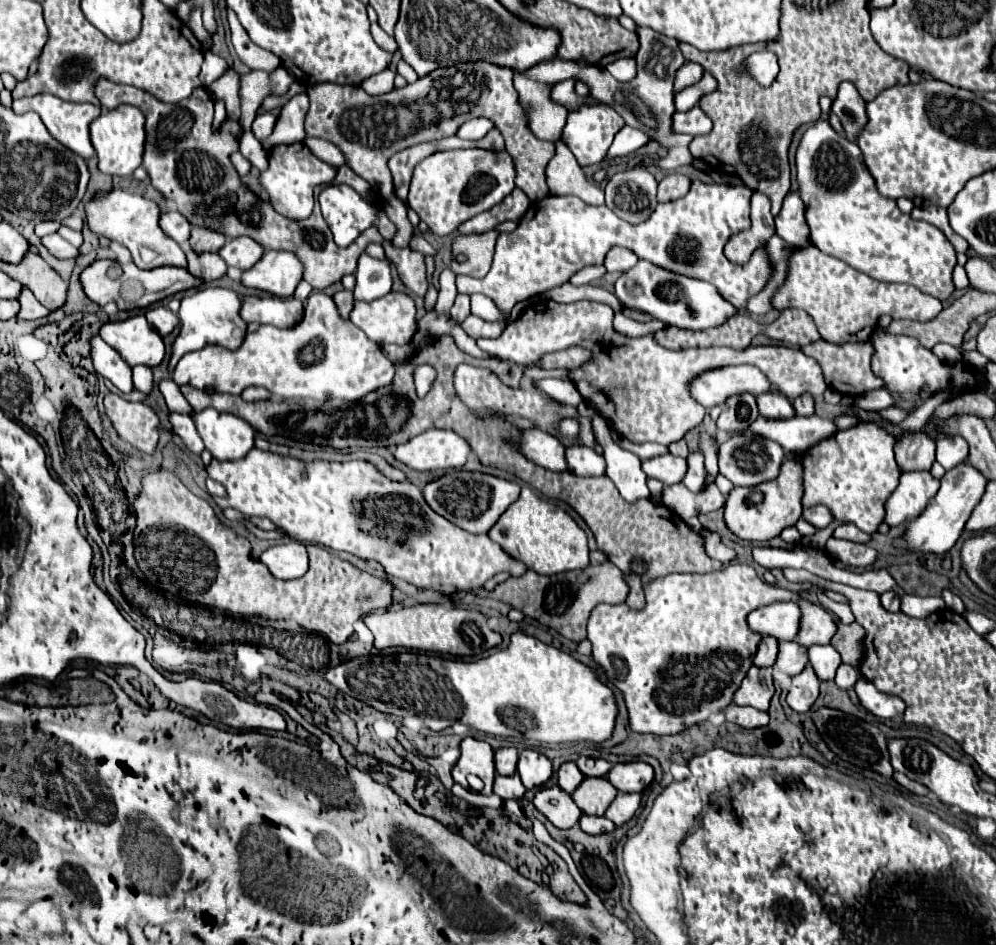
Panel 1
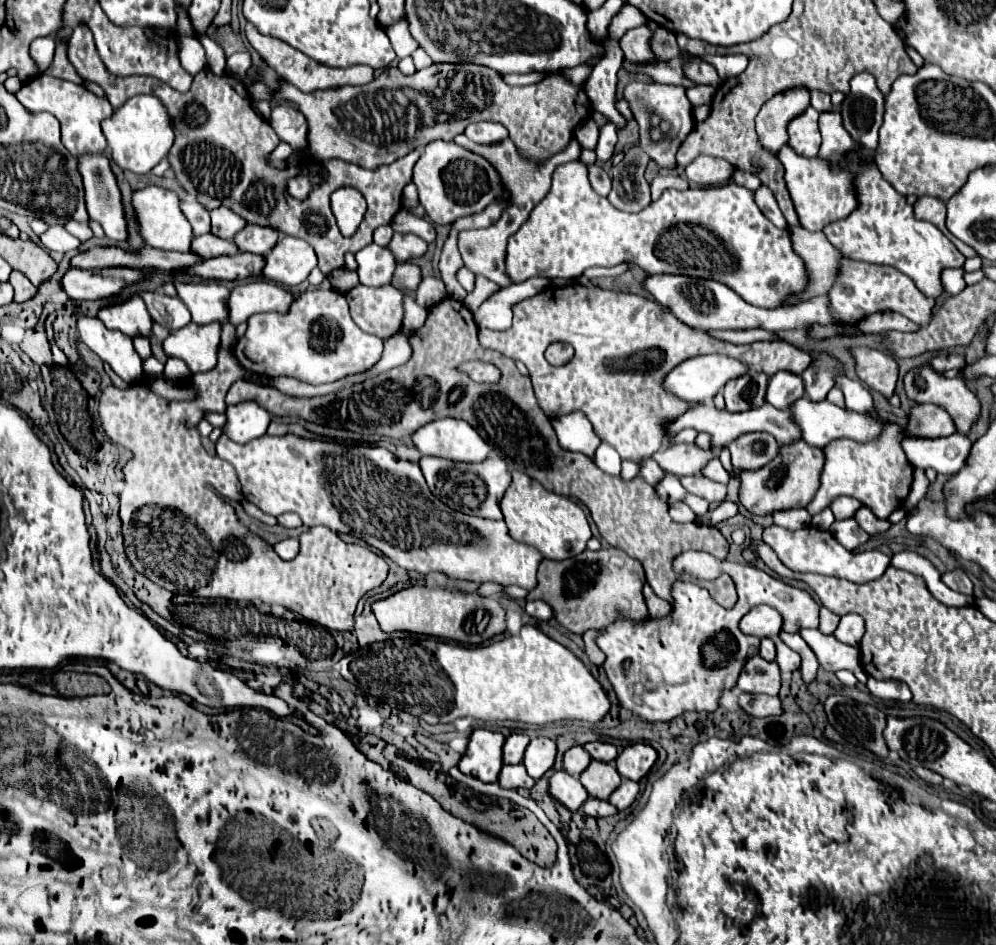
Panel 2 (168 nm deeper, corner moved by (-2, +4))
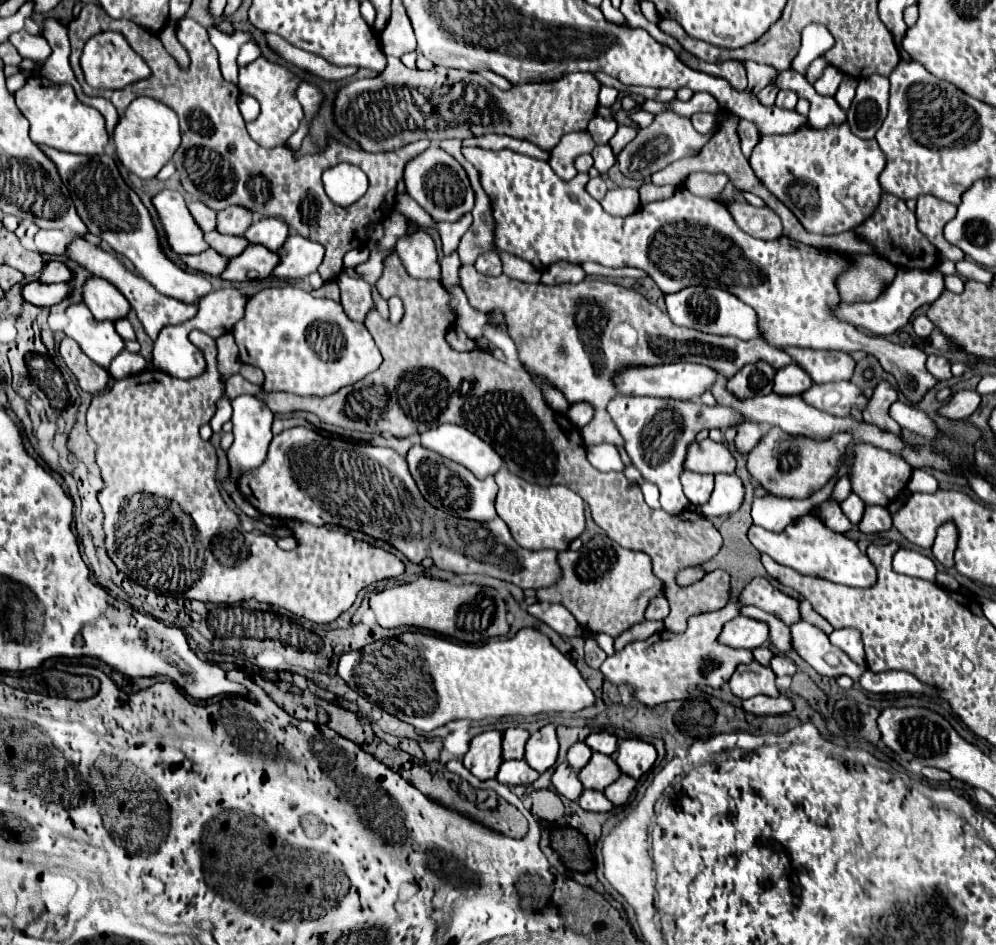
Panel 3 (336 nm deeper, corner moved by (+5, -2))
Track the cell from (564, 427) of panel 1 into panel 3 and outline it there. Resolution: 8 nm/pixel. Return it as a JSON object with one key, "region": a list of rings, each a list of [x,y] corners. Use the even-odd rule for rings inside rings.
{"region":[[[644,481],[644,483],[640,485],[640,489],[642,489],[642,495],[644,495],[648,507],[658,509],[658,487],[652,485],[652,483],[648,483],[648,481]]]}

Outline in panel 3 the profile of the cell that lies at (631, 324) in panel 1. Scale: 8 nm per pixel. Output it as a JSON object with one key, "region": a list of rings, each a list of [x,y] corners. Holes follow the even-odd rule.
{"region":[[[782,347],[782,351],[792,355],[798,367],[804,367],[804,371],[808,371],[812,383],[848,381],[854,371],[854,361],[844,351],[816,351],[798,347]]]}

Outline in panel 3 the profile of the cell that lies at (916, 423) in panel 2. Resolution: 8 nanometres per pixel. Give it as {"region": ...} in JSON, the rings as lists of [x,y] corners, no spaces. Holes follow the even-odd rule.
{"region":[[[958,391],[952,401],[940,407],[940,415],[946,419],[964,419],[976,411],[980,405],[980,395],[976,391]]]}

